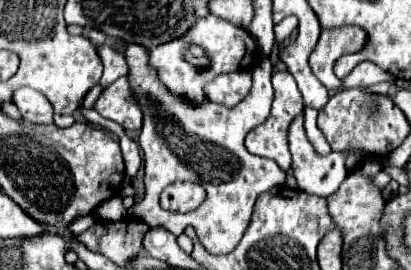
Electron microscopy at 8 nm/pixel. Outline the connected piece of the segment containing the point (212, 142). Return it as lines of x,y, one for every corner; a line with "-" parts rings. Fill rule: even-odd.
129,44
125,50
125,60
129,64
129,82
135,90
135,96
141,102
143,110
143,128
139,144
145,154
145,198
135,204
129,212
149,226
165,226
165,218
171,218
167,228
177,237
185,226
193,226
201,244
207,252
227,254
243,238
251,206
255,204
261,192
271,190
273,186
283,186
285,176
281,168
267,158
259,158
247,152
243,140
249,130
265,122
271,112
273,88
271,88
271,62
263,58
253,70
253,88
245,100
237,106
227,108
223,104
201,104
187,106
177,96
165,90
163,84
155,78
155,72
147,64
147,50
137,44
-
173,180
191,180
205,188
207,196
199,208
185,214
167,212
159,204
159,194

